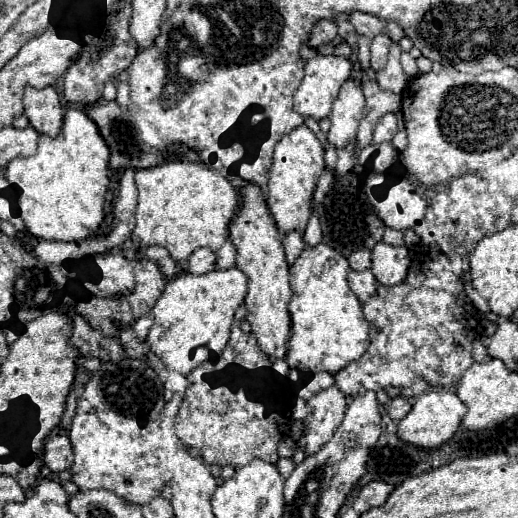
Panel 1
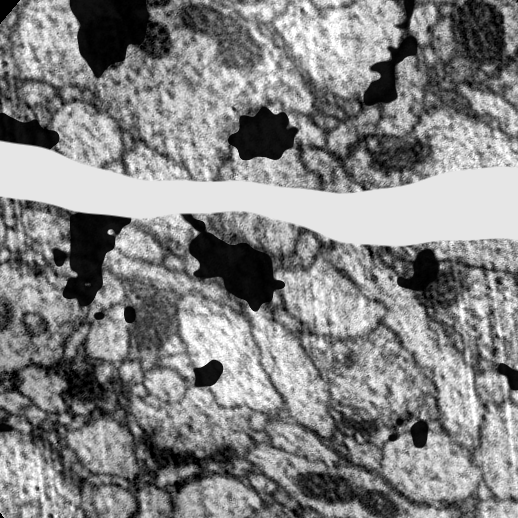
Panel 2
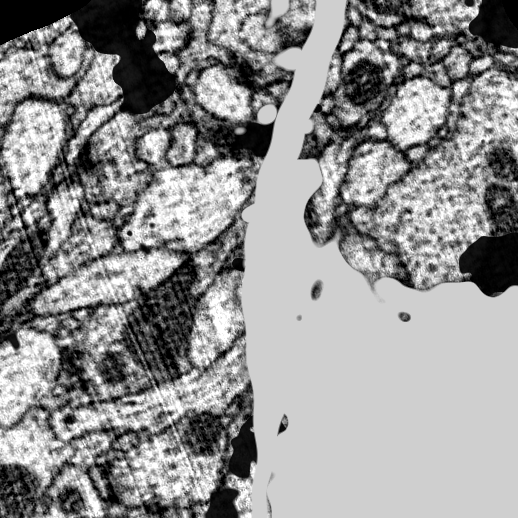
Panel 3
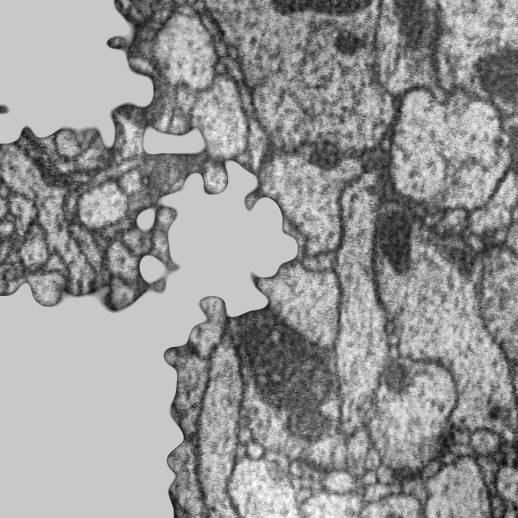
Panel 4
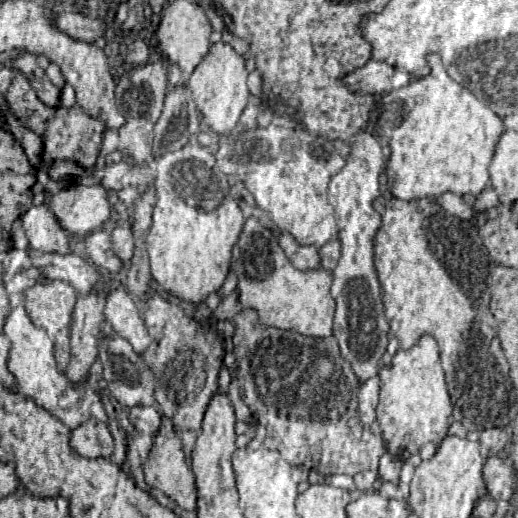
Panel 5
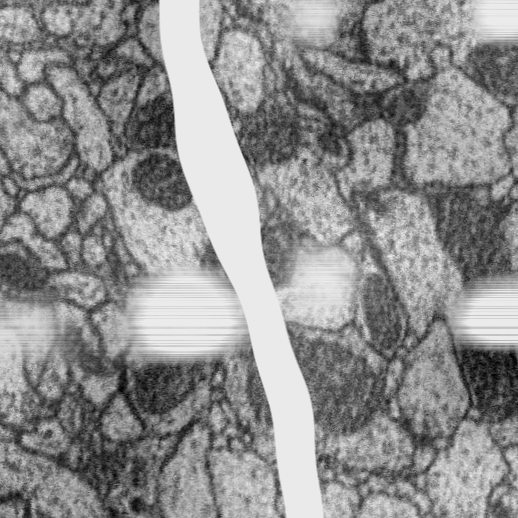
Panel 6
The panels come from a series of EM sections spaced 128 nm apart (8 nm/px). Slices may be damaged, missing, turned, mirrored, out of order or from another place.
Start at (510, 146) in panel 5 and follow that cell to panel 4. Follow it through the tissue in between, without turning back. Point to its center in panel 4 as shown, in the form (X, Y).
(494, 216)

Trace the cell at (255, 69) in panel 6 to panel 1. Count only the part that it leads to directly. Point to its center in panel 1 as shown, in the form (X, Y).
(298, 161)

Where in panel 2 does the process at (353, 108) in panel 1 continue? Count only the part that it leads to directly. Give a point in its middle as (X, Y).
(131, 241)

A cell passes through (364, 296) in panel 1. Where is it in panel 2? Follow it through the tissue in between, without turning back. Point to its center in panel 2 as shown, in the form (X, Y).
(179, 364)

